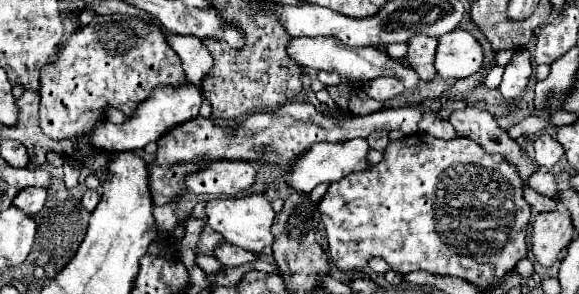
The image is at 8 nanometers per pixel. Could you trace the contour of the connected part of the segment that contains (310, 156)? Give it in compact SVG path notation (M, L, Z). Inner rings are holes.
M349 140L345 144L315 144L313 148L309 148L309 152L305 152L305 156L301 156L301 160L297 160L297 164L293 164L293 168L287 170L285 178L295 190L309 194L315 186L323 182L337 182L349 172L369 170L371 164L367 160L367 152L367 140Z

